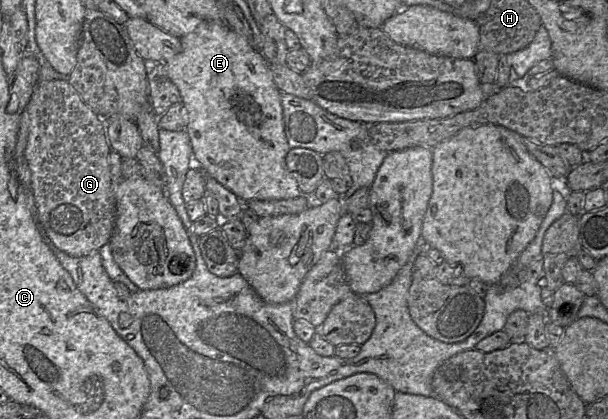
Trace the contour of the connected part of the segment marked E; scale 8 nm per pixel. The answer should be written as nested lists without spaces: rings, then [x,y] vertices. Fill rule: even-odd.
[[[208,21],[201,23],[193,32],[180,38],[181,51],[167,60],[158,64],[164,64],[169,78],[177,86],[182,104],[187,114],[187,125],[185,130],[188,132],[194,154],[194,166],[199,168],[205,175],[213,177],[225,188],[232,191],[242,202],[250,200],[281,200],[294,199],[302,193],[299,189],[296,179],[288,172],[285,165],[285,157],[291,147],[288,144],[283,121],[283,110],[281,104],[281,91],[273,80],[270,65],[263,57],[261,52],[245,38],[231,30],[224,22]]]

